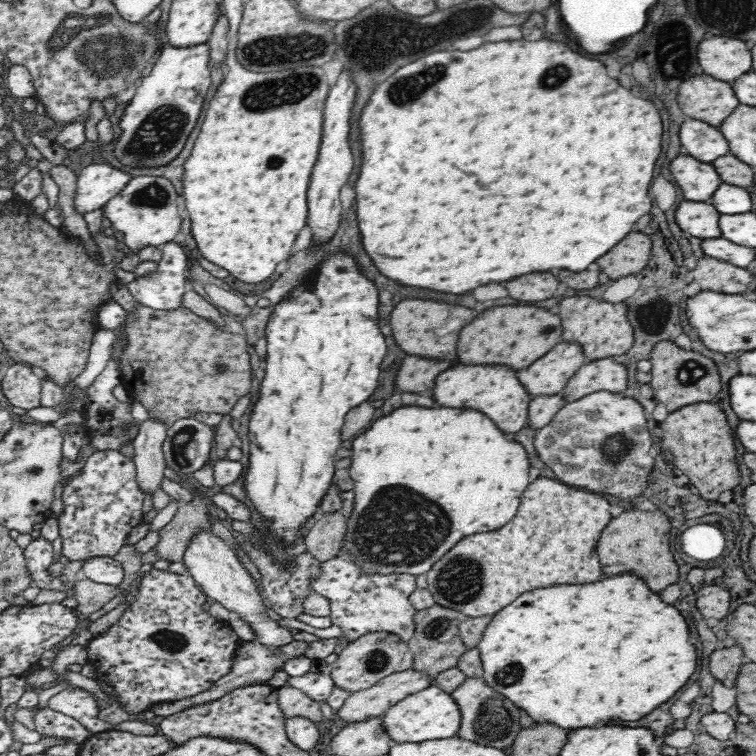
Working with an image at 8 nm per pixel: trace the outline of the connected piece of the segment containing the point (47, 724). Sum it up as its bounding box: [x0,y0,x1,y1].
[34,707,91,743]

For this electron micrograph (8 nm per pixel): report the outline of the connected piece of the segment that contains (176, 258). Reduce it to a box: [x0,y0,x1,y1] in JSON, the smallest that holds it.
[127,242,189,310]

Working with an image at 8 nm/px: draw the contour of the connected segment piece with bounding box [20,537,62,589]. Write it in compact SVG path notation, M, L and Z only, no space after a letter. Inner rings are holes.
M43 537L33 540L20 555L26 559L26 573L32 579L32 585L38 588L62 588L49 573L52 564L52 543Z

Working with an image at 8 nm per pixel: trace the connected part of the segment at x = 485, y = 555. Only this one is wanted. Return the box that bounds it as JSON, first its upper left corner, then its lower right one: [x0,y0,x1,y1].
[427,478,612,618]

